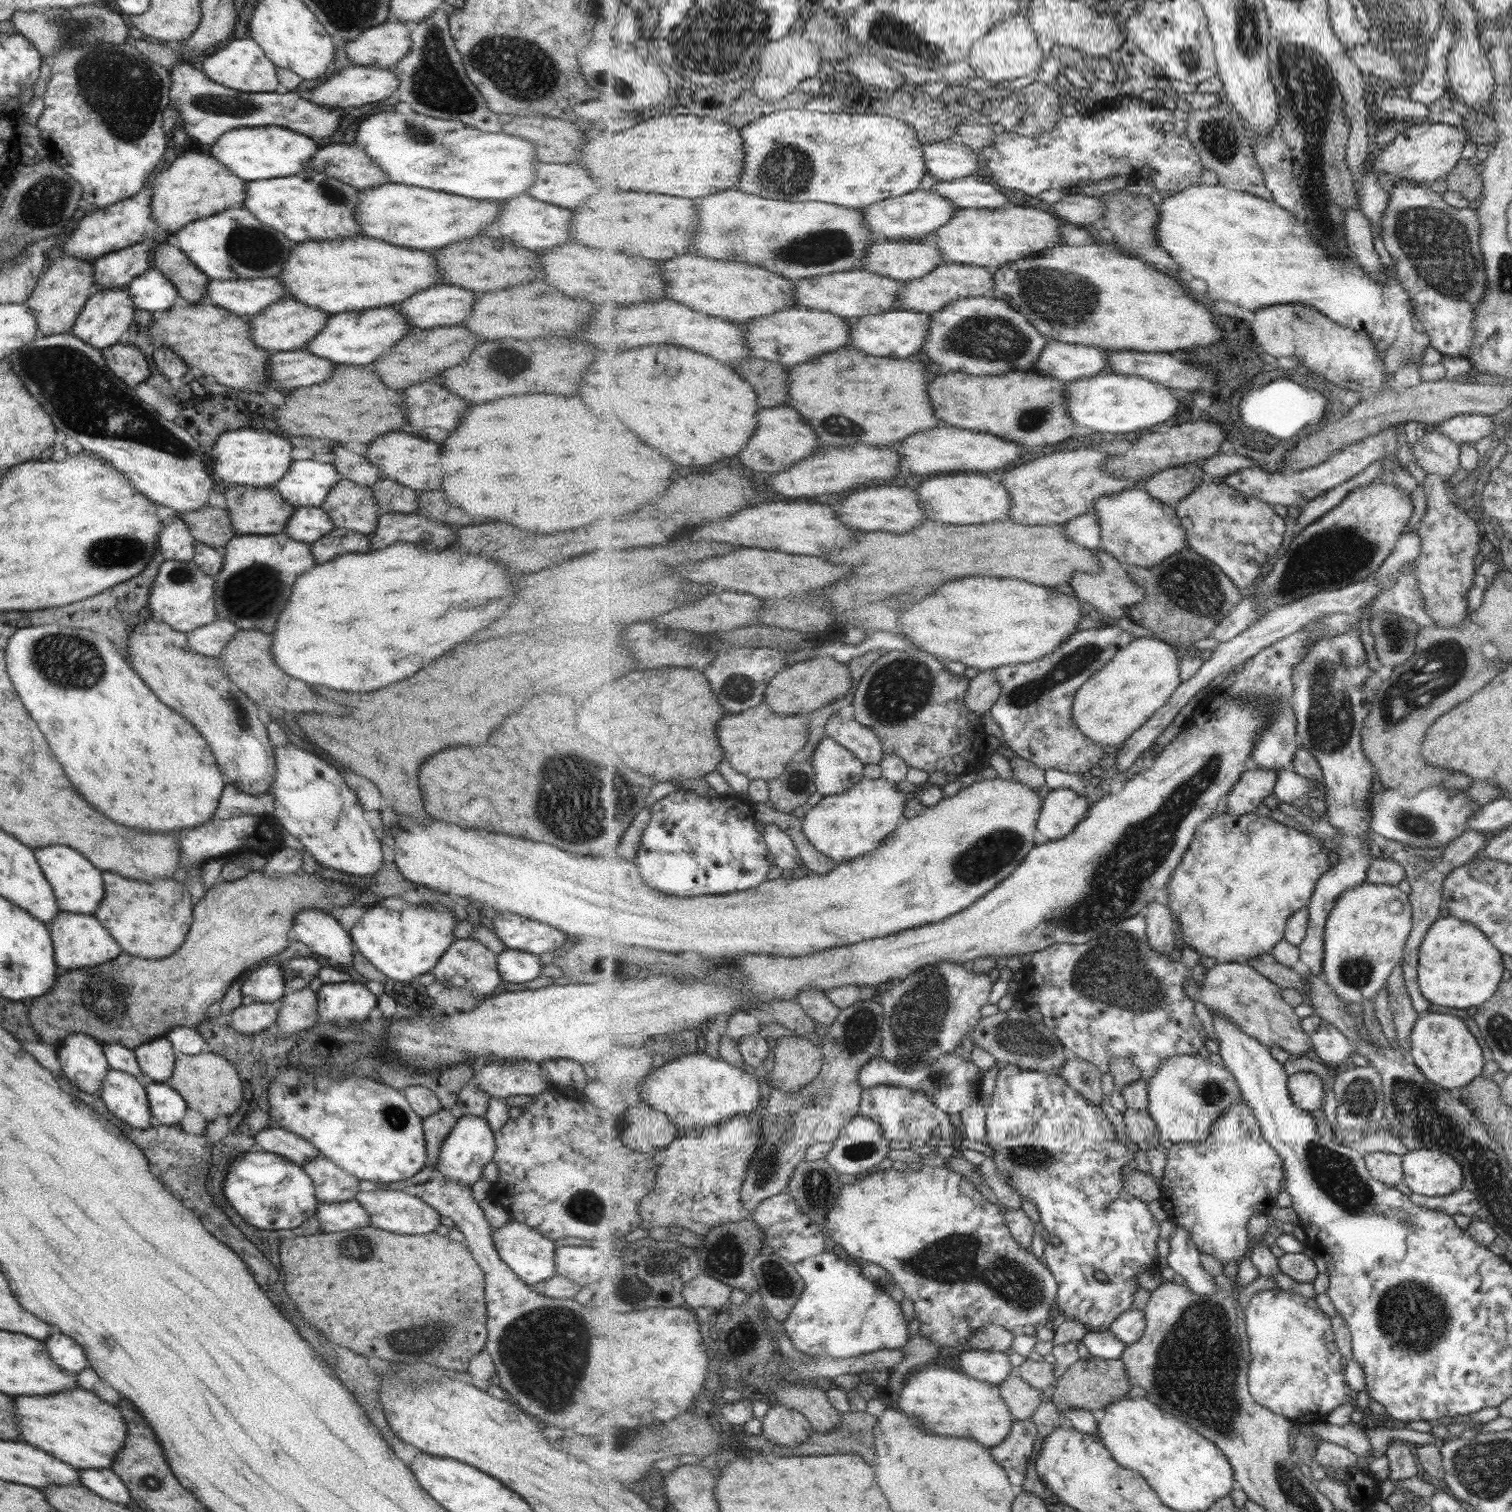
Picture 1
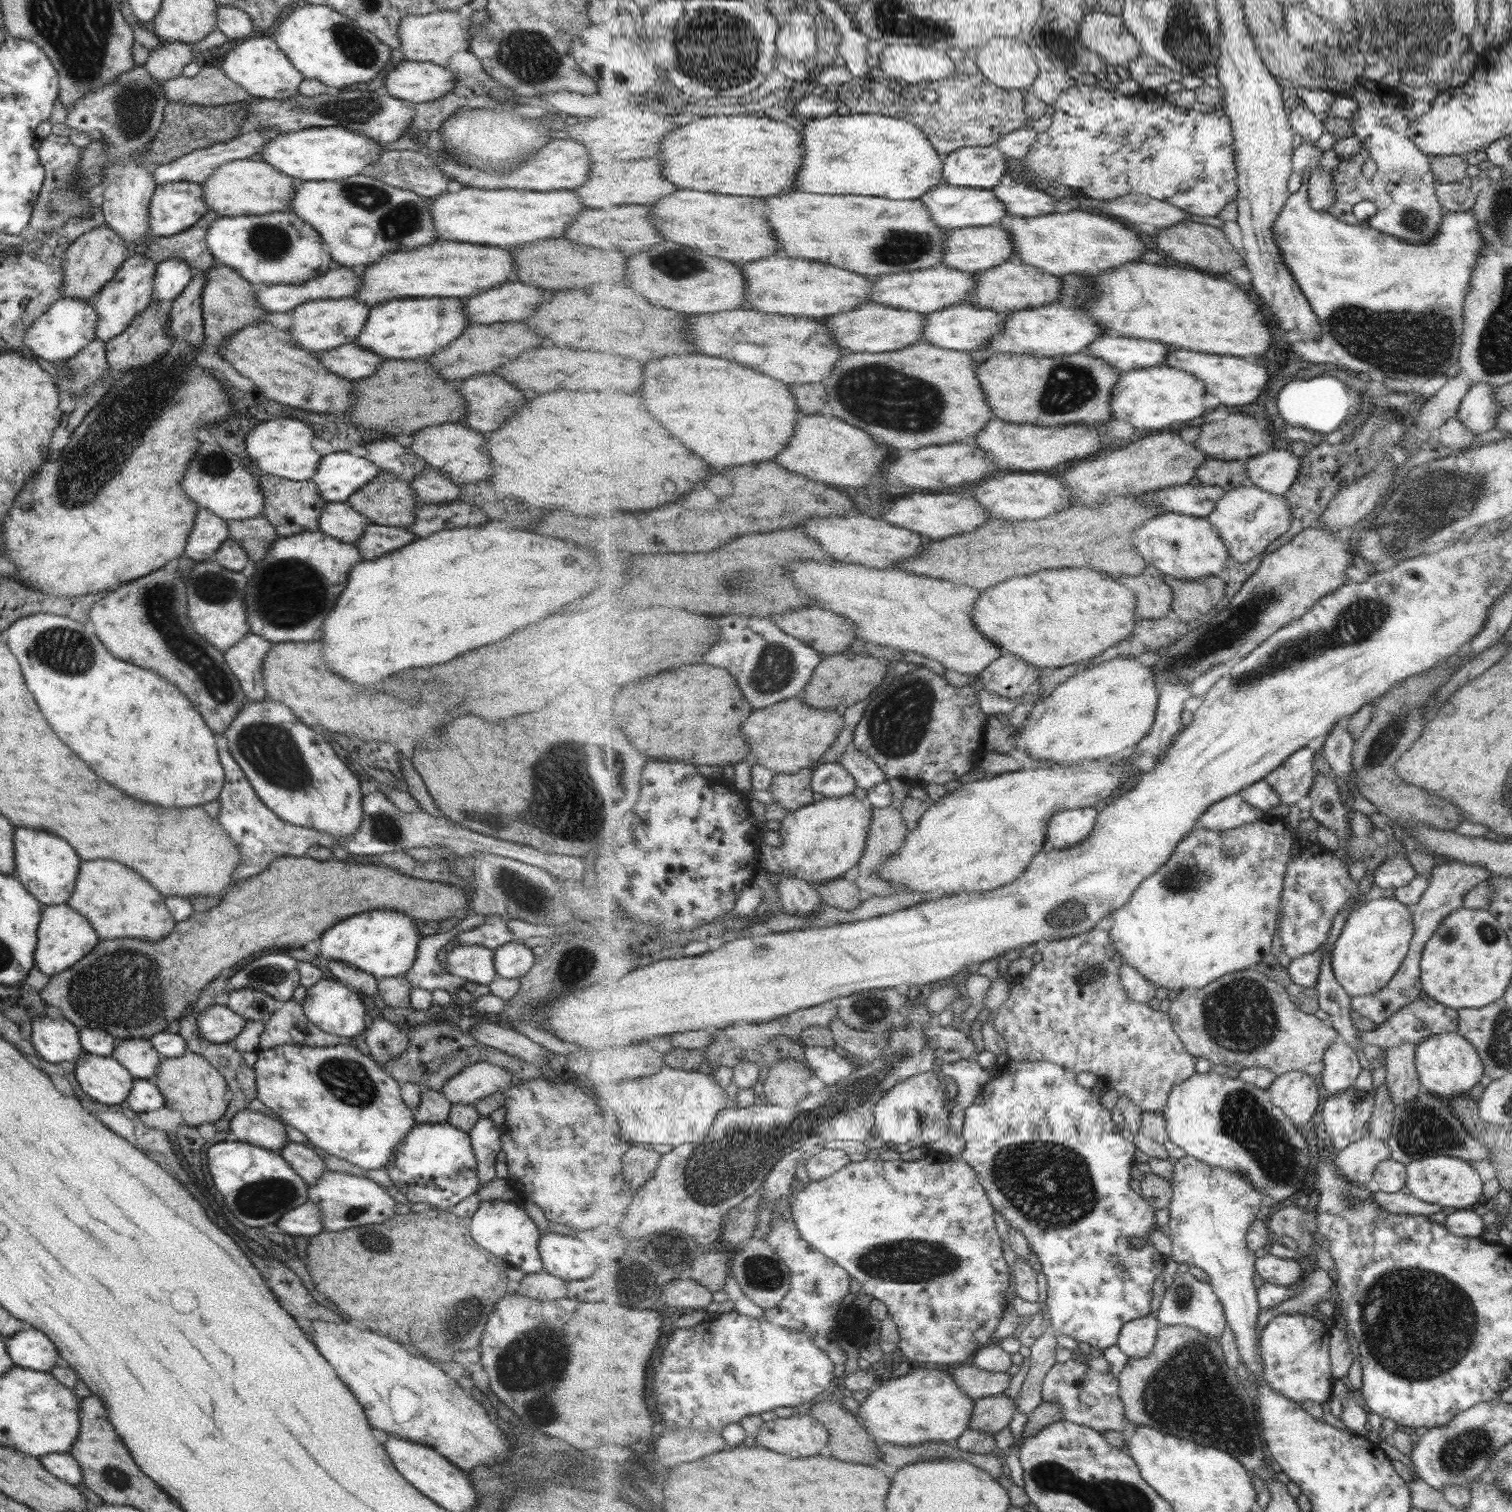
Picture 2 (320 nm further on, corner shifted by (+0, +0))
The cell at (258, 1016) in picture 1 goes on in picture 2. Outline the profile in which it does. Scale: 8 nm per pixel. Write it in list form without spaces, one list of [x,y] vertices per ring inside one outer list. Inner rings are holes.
[[[213,1004],[199,1012],[196,1027],[202,1039],[211,1044],[223,1044],[232,1041],[241,1032],[245,1022],[226,1005]]]

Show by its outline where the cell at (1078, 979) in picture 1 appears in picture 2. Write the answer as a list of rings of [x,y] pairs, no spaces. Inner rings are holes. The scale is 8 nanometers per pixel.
[[[1093,928],[1078,936],[1044,943],[1042,944],[1040,952],[1042,954],[1041,961],[1035,963],[1034,968],[1031,969],[1029,973],[1021,976],[1021,980],[1011,986],[1010,997],[995,1013],[995,1030],[998,1031],[1003,1036],[1003,1040],[1007,1042],[1007,1053],[1010,1059],[1017,1062],[1048,1060],[1053,1064],[1062,1065],[1063,1068],[1067,1067],[1077,1074],[1080,1072],[1094,1072],[1097,1077],[1099,1076],[1104,1079],[1106,1088],[1114,1089],[1119,1097],[1123,1097],[1123,1095],[1131,1097],[1133,1104],[1139,1106],[1142,1111],[1163,1114],[1167,1107],[1167,1101],[1169,1101],[1171,1091],[1179,1084],[1185,1083],[1185,1081],[1197,1072],[1196,1056],[1193,1056],[1186,1049],[1186,1045],[1181,1037],[1175,1032],[1174,1024],[1172,1023],[1169,1013],[1153,1010],[1153,1008],[1150,1008],[1147,1004],[1141,1004],[1140,1002],[1135,1002],[1130,999],[1127,989],[1123,986],[1122,968],[1125,962],[1123,962],[1122,956],[1112,945],[1110,931]]]

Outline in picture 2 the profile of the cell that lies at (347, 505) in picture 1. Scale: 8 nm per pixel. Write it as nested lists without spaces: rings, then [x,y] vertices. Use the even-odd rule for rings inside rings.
[[[380,470],[371,482],[352,492],[345,501],[352,509],[355,509],[355,512],[363,515],[371,525],[387,525],[404,529],[414,523],[414,508],[418,504],[415,491],[410,484],[384,470]]]

